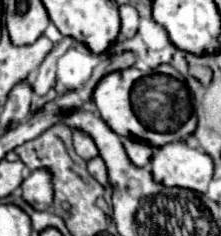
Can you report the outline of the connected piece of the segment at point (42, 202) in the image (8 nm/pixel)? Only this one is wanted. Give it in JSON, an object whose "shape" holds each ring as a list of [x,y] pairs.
{"shape":[[[38,168],[26,176],[22,182],[24,200],[36,210],[48,210],[54,200],[54,186],[50,184],[50,172]]]}

